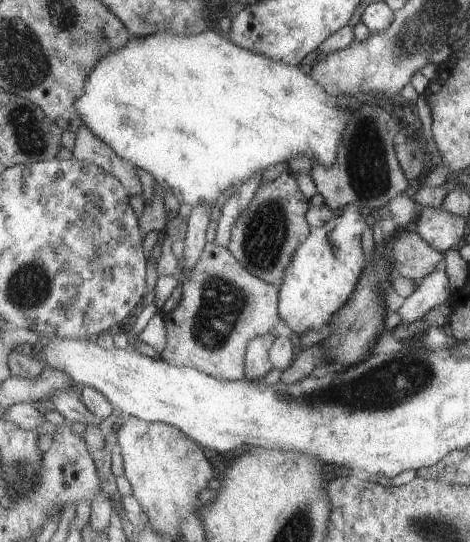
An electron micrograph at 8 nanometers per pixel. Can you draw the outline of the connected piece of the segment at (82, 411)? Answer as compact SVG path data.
M73 388L58 390L52 400L49 401L66 421L82 422L86 427L90 425L102 425L104 418L95 416L94 413L87 408L81 395L76 395Z

